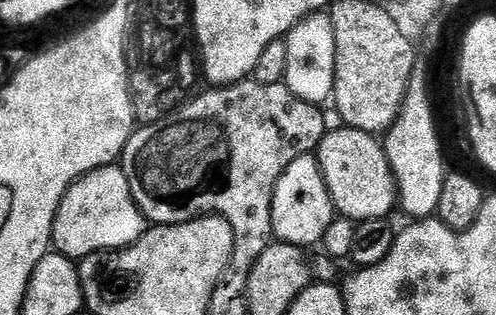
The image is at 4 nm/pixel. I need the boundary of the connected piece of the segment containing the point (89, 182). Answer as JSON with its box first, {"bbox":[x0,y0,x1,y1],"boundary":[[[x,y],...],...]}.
{"bbox":[52,164,147,260],"boundary":[[[115,164],[113,166],[101,166],[92,172],[83,174],[81,178],[77,178],[67,189],[66,194],[60,200],[60,208],[56,212],[56,220],[54,221],[54,236],[52,239],[52,246],[57,253],[64,255],[65,258],[71,260],[81,260],[87,258],[90,254],[100,254],[104,250],[120,250],[125,247],[131,246],[133,242],[138,241],[138,237],[147,229],[147,219],[143,218],[142,210],[136,204],[136,200],[132,196],[132,188],[128,184],[128,176],[122,170],[121,165]]]}

